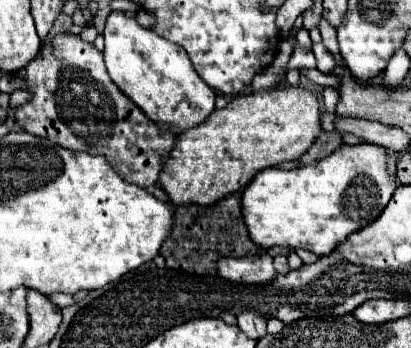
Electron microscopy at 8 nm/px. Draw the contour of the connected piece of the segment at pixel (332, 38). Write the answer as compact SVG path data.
M323 17L323 19L321 19L321 23L319 23L319 31L321 31L321 35L323 35L323 43L325 43L325 47L333 53L333 57L335 57L337 65L341 65L341 63L343 63L343 59L341 59L339 45L337 45L337 33L335 33L335 29L327 23L327 19L325 19L325 17Z

